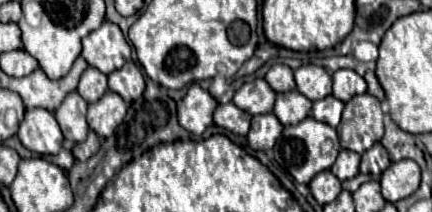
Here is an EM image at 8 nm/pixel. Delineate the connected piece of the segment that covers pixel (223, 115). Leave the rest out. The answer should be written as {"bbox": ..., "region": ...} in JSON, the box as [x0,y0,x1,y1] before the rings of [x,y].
{"bbox":[213,103,251,135],"region":[[[233,103],[217,105],[217,109],[213,113],[215,125],[219,125],[235,135],[247,135],[251,118],[251,115],[247,115],[245,111],[239,111],[239,107],[235,107]]]}

